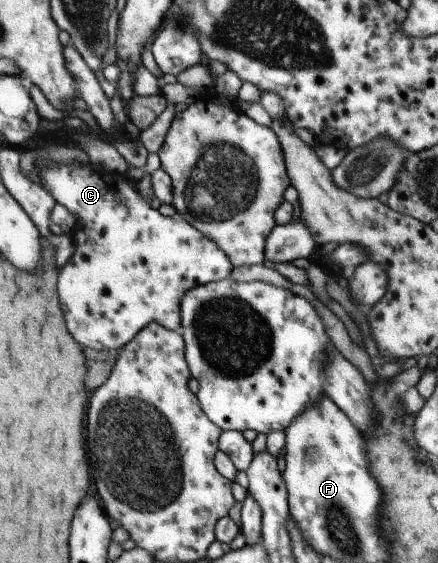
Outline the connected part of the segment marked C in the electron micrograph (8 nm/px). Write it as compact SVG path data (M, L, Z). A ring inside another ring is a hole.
M41 161L37 163L37 171L47 191L76 219L72 233L76 252L59 275L59 299L63 301L67 327L81 345L101 351L120 350L152 323L180 331L183 297L195 286L227 279L233 273L233 261L211 238L205 237L191 222L176 215L165 217L160 209L153 209L137 191L136 181L124 174L78 162L47 167Z

